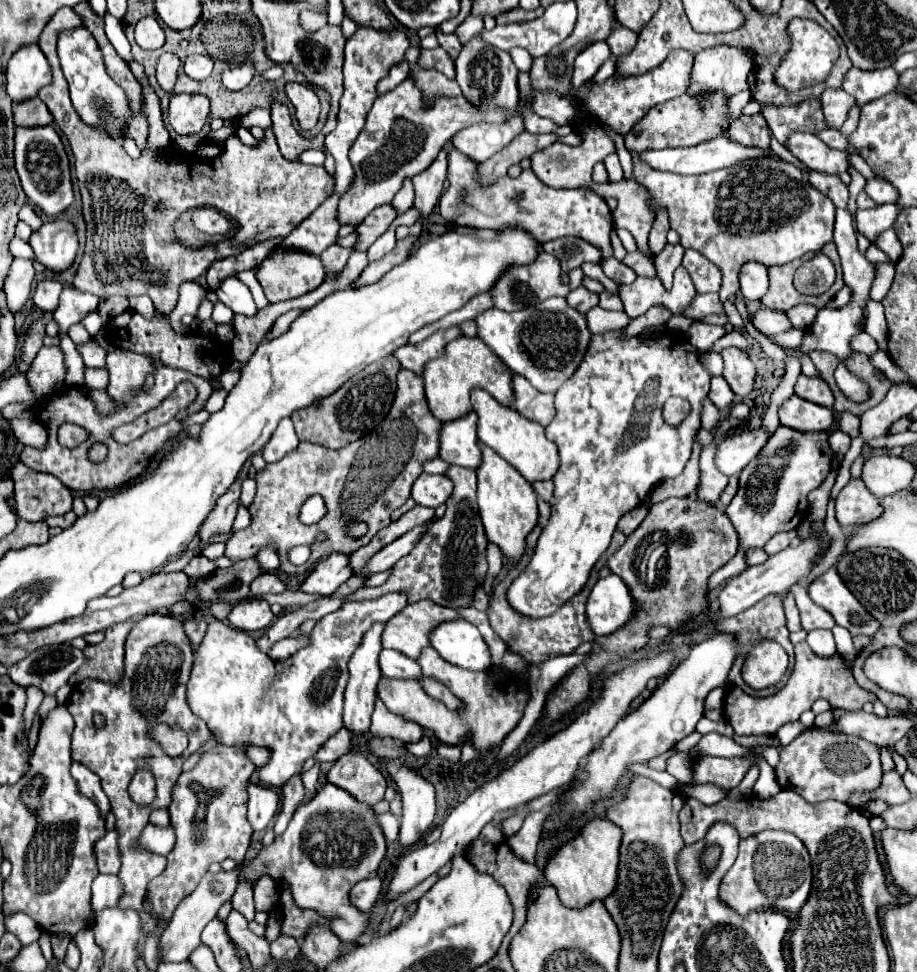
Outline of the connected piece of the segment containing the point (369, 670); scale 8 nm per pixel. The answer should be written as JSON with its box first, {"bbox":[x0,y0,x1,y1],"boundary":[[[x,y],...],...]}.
{"bbox":[343,624,383,734],"boundary":[[[373,624],[371,630],[363,636],[361,646],[349,660],[349,684],[345,690],[345,710],[343,710],[343,724],[349,728],[353,734],[369,734],[369,724],[371,724],[371,714],[373,714],[373,704],[377,700],[377,682],[381,678],[379,662],[377,656],[381,652],[381,632],[383,624]]]}

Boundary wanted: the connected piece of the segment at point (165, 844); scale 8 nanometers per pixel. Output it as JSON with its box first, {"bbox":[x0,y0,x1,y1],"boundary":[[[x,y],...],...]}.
{"bbox":[137,824,175,856],"boundary":[[[147,824],[141,832],[141,840],[137,840],[139,848],[141,850],[147,850],[147,852],[157,852],[161,856],[167,856],[175,844],[175,834],[173,834],[173,828],[167,826],[167,828],[159,828],[159,826],[153,826],[153,824]]]}

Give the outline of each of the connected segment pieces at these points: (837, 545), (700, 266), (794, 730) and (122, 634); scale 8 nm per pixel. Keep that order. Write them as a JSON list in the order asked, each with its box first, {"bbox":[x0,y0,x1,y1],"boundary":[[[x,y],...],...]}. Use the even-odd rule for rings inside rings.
[{"bbox":[807,500,848,583],"boundary":[[[831,500],[827,505],[826,517],[824,525],[829,536],[832,537],[831,546],[827,554],[817,563],[807,577],[808,583],[811,583],[818,576],[825,573],[829,568],[835,566],[838,558],[845,550],[845,542],[848,532],[839,525],[835,517],[835,502]]]},{"bbox":[681,250,721,294],"boundary":[[[685,250],[685,256],[683,256],[681,264],[687,268],[687,272],[689,272],[689,276],[693,280],[693,284],[695,284],[695,290],[699,294],[707,294],[707,292],[717,292],[719,290],[721,272],[705,256],[701,256],[695,250]]]},{"bbox":[777,721,805,746],"boundary":[[[795,721],[783,725],[777,732],[777,737],[780,740],[781,746],[786,746],[791,743],[801,732],[805,730],[805,726],[801,722]]]},{"bbox":[69,616,143,686],"boundary":[[[135,616],[123,624],[115,624],[113,628],[105,630],[105,640],[95,644],[95,646],[87,646],[83,652],[89,654],[89,660],[85,666],[81,666],[71,678],[69,684],[75,686],[77,682],[85,680],[85,678],[95,678],[95,680],[103,680],[103,682],[111,682],[117,684],[123,678],[123,642],[127,638],[127,632],[131,630],[131,626],[143,616]]]}]

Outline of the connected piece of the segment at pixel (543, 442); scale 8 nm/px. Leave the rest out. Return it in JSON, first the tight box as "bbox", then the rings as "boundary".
{"bbox":[471,390,559,482],"boundary":[[[473,390],[471,400],[473,400],[473,410],[479,416],[477,436],[483,444],[493,448],[499,456],[503,456],[529,482],[553,478],[553,472],[557,472],[559,468],[559,454],[557,454],[557,446],[551,440],[547,440],[545,428],[541,424],[533,424],[531,420],[525,420],[525,416],[521,416],[517,410],[509,406],[499,404],[485,390]]]}

